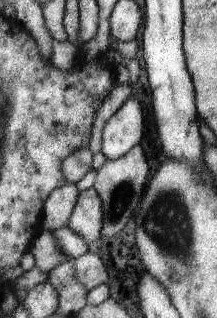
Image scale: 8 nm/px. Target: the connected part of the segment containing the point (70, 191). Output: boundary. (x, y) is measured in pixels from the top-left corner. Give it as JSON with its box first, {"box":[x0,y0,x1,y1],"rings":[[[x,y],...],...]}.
{"box":[44,183,80,232],"rings":[[[68,183],[53,193],[46,202],[44,227],[48,230],[59,232],[68,227],[80,200],[80,188],[75,183]]]}

